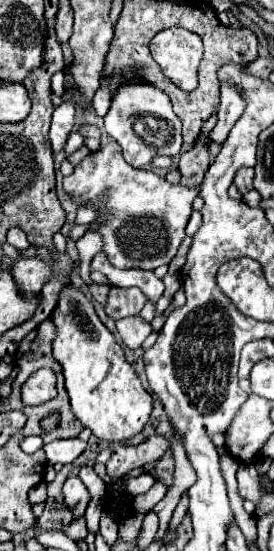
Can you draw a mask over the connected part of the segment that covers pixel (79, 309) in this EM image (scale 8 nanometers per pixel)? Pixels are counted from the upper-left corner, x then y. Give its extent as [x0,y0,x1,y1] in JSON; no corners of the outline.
[52,285,152,441]

